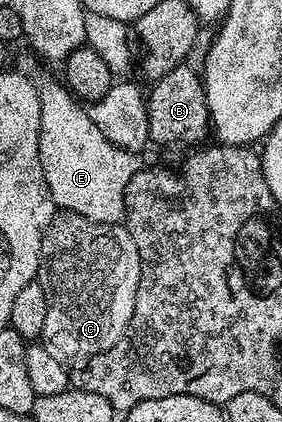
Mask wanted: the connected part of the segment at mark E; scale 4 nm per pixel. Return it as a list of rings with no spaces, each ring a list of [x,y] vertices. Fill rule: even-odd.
[[[63,82],[40,83],[40,160],[52,200],[61,212],[73,211],[90,221],[120,223],[130,177],[141,170],[137,156],[116,147],[94,125],[87,110]]]

